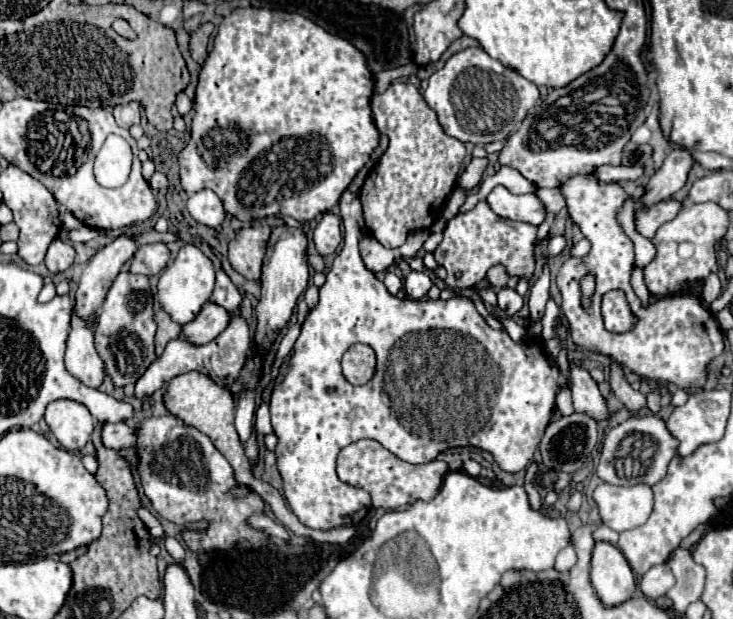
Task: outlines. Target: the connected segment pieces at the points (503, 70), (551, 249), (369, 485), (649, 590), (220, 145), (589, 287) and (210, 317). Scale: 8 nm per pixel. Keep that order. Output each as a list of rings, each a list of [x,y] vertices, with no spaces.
[[[467,48],[453,54],[447,64],[429,78],[425,102],[437,112],[445,134],[473,144],[507,138],[539,100],[539,88],[515,70],[491,58],[483,48]]]
[[[563,235],[550,238],[548,243],[548,255],[550,257],[559,255],[566,246],[566,238]]]
[[[359,440],[355,444],[349,444],[339,452],[339,460],[337,460],[339,478],[345,484],[367,490],[371,494],[373,506],[385,508],[385,510],[403,508],[417,500],[425,500],[425,502],[433,500],[435,494],[439,492],[445,472],[447,472],[447,462],[433,460],[427,464],[413,466],[413,464],[399,460],[395,454],[383,448],[377,440]]]
[[[659,564],[659,566],[653,566],[647,574],[641,576],[639,580],[639,588],[641,592],[651,598],[651,600],[657,600],[659,596],[665,596],[665,592],[669,588],[673,588],[675,584],[675,576],[671,572],[671,568],[667,564]]]
[[[235,8],[227,18],[223,18],[219,32],[213,42],[213,50],[209,52],[197,84],[197,96],[195,96],[195,116],[191,124],[191,140],[187,146],[177,154],[179,162],[179,176],[181,176],[181,188],[191,196],[203,188],[211,188],[225,204],[225,210],[239,218],[241,222],[255,220],[255,218],[267,218],[275,214],[291,216],[299,222],[307,222],[323,214],[325,210],[331,210],[343,190],[351,184],[355,174],[363,168],[363,164],[369,160],[371,152],[377,148],[381,132],[377,130],[373,116],[371,116],[371,96],[375,90],[375,78],[367,66],[367,60],[363,58],[361,50],[355,50],[349,40],[327,32],[313,20],[305,18],[297,12],[285,12],[285,10],[269,10],[269,8]]]
[[[587,274],[587,278],[583,278],[583,282],[579,282],[581,286],[581,294],[583,294],[583,308],[591,306],[591,294],[595,292],[595,276]]]
[[[207,302],[207,306],[203,306],[203,310],[191,322],[187,322],[187,326],[183,326],[181,338],[195,346],[203,346],[215,340],[227,328],[229,320],[231,316],[221,306]]]

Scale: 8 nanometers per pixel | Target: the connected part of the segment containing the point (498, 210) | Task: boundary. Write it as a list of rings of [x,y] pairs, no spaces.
[[[497,186],[487,196],[487,204],[495,214],[507,220],[519,220],[519,222],[531,222],[539,226],[545,220],[545,208],[541,200],[535,194],[511,194],[505,186]]]

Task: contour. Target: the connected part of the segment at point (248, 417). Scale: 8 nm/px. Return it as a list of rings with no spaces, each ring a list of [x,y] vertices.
[[[243,390],[243,394],[237,400],[237,410],[235,410],[235,428],[243,444],[251,436],[253,414],[255,414],[255,390]]]

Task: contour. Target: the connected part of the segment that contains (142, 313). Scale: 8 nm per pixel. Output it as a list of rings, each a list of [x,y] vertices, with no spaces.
[[[123,270],[115,278],[101,306],[99,322],[95,328],[97,352],[105,362],[107,374],[117,386],[135,384],[143,376],[143,372],[155,360],[153,338],[155,338],[155,312],[153,312],[153,294],[149,288],[149,278]]]

